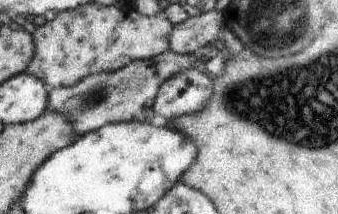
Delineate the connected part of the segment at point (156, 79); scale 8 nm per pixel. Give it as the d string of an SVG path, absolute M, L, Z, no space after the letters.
M169 50L149 60L130 62L115 72L91 74L75 86L61 86L52 90L49 96L49 110L61 112L67 118L71 118L80 137L101 130L103 125L113 123L136 120L151 124L156 113L154 103L159 96L160 86L183 70L201 65L201 62L196 61L195 56L180 55Z

